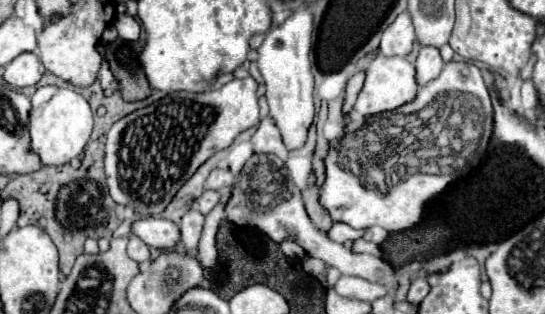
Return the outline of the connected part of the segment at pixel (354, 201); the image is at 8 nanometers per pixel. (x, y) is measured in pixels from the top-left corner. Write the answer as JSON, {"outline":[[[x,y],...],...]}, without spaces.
{"outline":[[[336,147],[330,149],[326,157],[326,183],[322,185],[320,193],[320,203],[328,209],[334,221],[344,221],[354,229],[366,229],[372,225],[380,225],[388,231],[404,231],[416,227],[426,211],[426,205],[436,199],[450,183],[454,177],[440,177],[440,175],[412,175],[406,181],[400,181],[394,185],[386,195],[374,189],[366,189],[360,183],[360,177],[352,175],[350,171],[344,171],[340,167],[340,157]]]}

